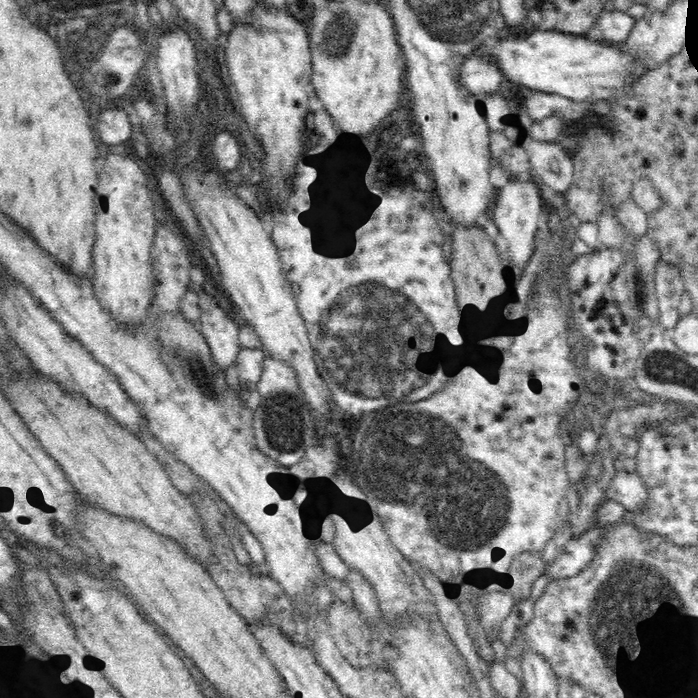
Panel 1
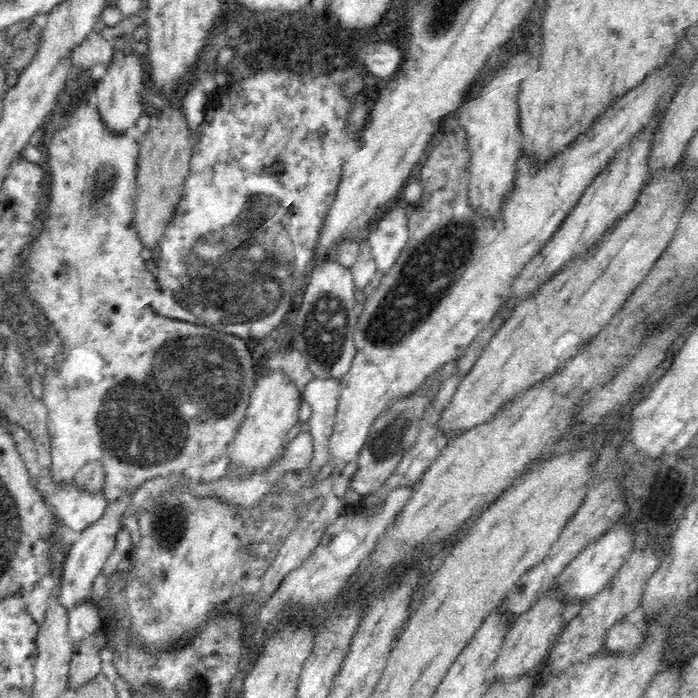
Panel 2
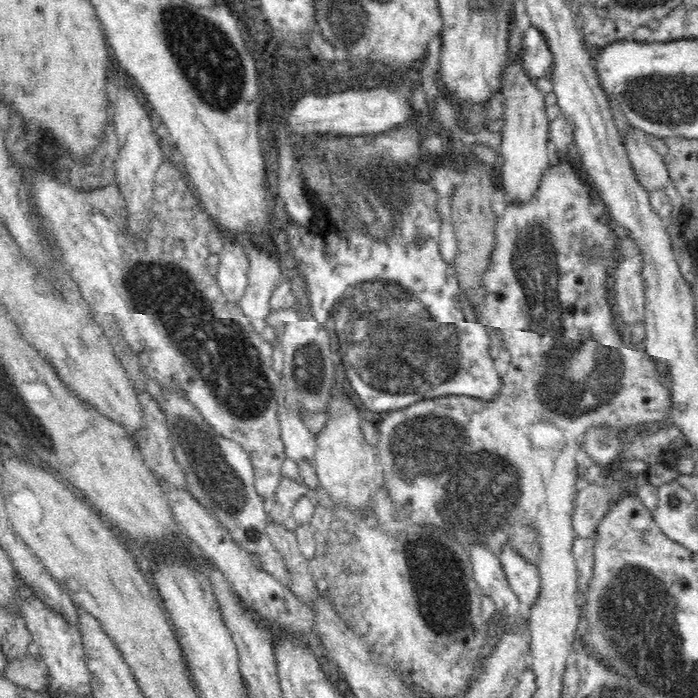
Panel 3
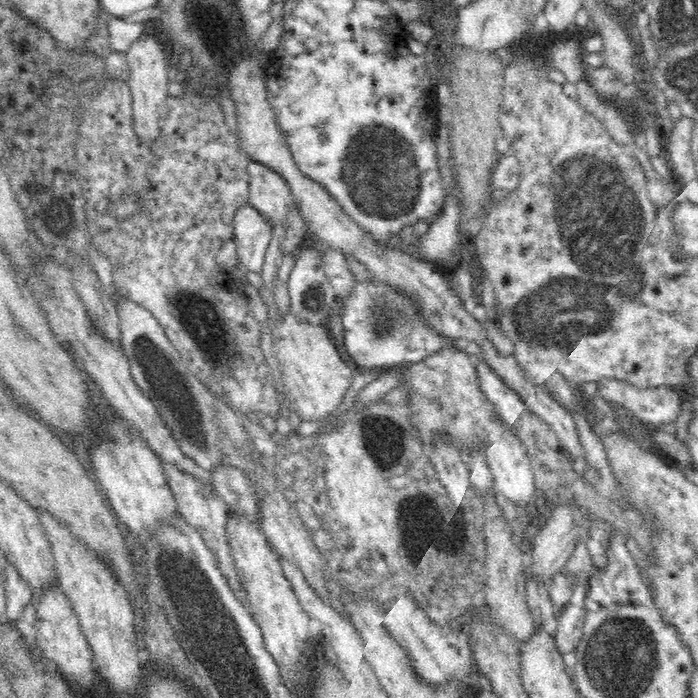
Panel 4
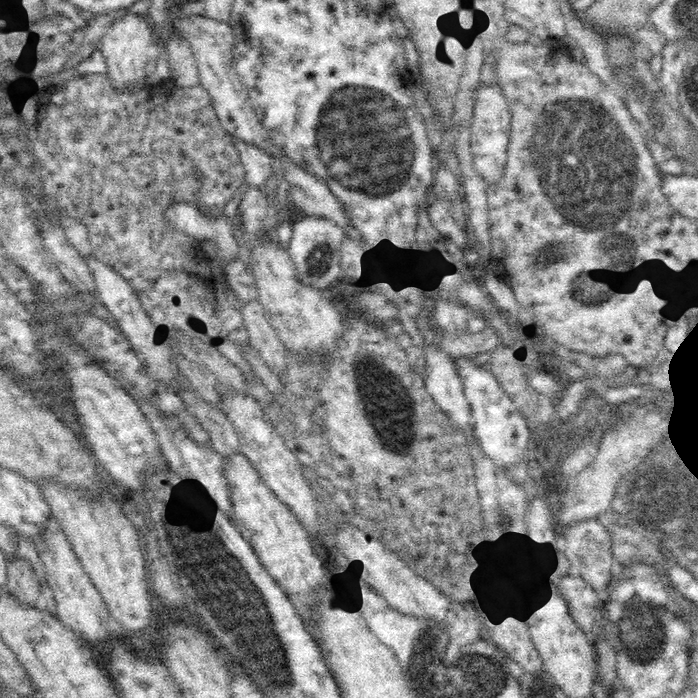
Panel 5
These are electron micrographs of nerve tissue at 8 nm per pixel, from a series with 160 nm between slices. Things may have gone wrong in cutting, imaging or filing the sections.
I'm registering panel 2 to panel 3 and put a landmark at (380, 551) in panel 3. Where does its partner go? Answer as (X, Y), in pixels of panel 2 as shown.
(234, 481)

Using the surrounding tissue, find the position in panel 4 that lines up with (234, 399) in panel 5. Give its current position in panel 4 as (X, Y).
(228, 415)

